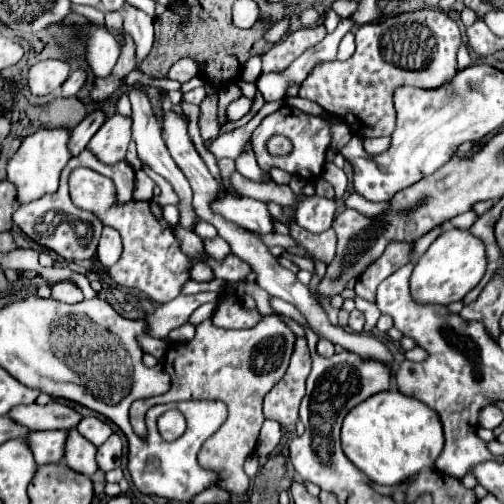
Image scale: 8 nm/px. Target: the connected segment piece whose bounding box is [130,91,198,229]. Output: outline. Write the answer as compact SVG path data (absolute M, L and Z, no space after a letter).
M132 91L132 93L130 93L130 101L132 101L132 121L134 121L134 125L132 125L132 141L134 141L136 147L138 147L138 155L140 155L140 159L146 161L156 173L160 173L162 177L166 177L166 179L170 181L170 185L174 187L174 191L176 191L178 197L180 197L180 205L178 205L180 215L182 215L182 217L180 217L180 225L186 227L186 229L190 229L190 227L198 221L198 217L196 217L196 213L194 213L194 209L192 209L192 189L190 189L190 183L186 181L184 173L178 169L178 165L174 163L174 159L170 157L170 153L168 153L168 149L166 149L166 145L164 145L164 141L162 141L162 127L160 127L160 121L158 121L158 117L156 117L156 113L154 113L154 109L152 109L148 97L146 97L144 93L140 93L140 91Z

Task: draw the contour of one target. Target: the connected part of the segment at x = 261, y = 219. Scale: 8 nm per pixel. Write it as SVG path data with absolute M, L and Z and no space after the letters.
M226 193L212 207L222 217L240 223L246 229L252 229L258 235L274 233L274 217L270 215L266 203L262 201L256 201L250 197L232 197Z

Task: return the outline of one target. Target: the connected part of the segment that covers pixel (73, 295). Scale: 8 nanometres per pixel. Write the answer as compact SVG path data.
M60 281L60 283L52 285L52 295L50 297L60 301L60 303L80 303L84 299L80 287L70 283L70 281Z

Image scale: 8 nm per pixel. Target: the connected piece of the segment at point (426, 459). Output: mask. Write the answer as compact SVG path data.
M394 389L376 393L356 405L342 423L342 451L346 457L374 483L378 485L398 485L414 479L424 467L434 467L434 461L444 449L444 433L438 413L414 397L406 397Z

